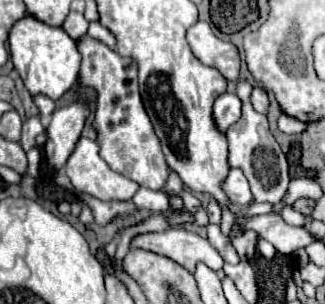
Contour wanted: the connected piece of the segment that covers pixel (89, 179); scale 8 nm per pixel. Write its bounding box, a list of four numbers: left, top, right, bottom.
[66,137,140,201]

